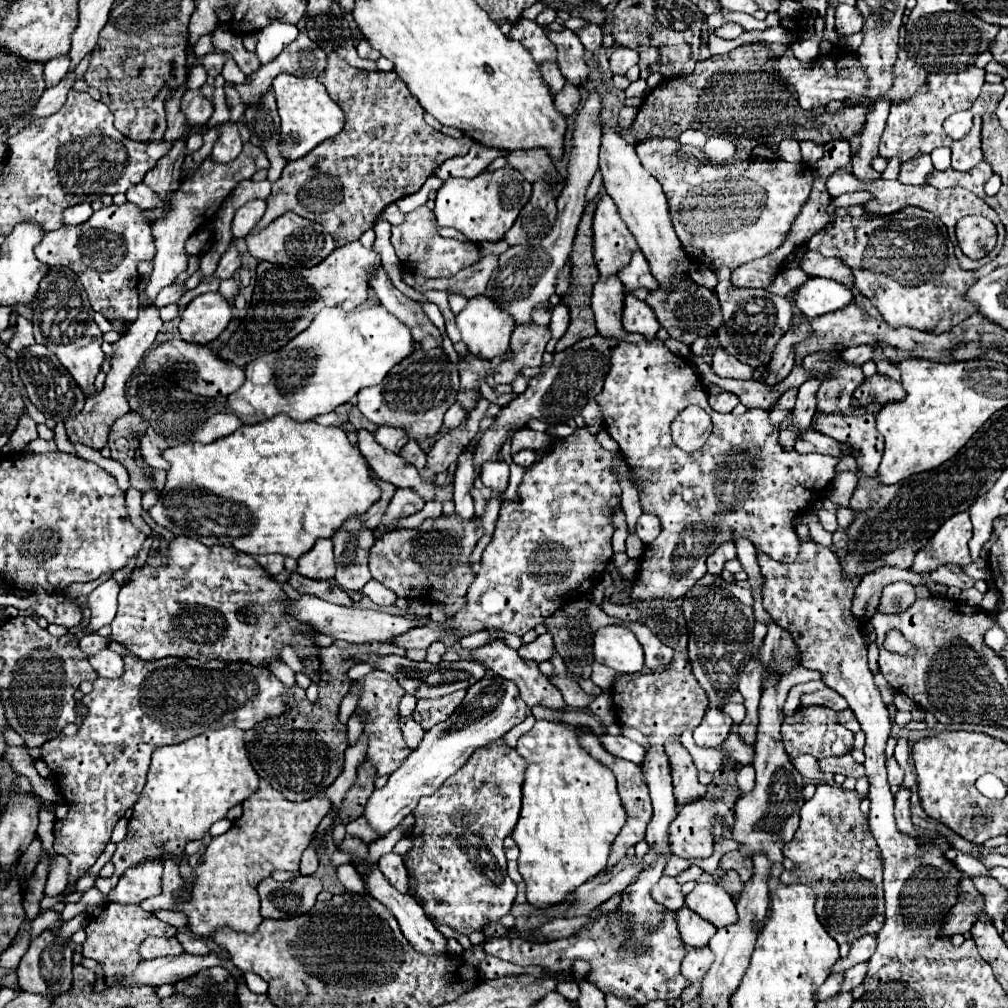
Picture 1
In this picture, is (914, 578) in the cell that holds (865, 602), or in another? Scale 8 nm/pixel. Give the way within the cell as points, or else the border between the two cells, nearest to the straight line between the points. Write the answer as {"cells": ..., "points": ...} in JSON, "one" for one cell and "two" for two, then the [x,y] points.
{"cells":"one","points":[[880,576]]}

